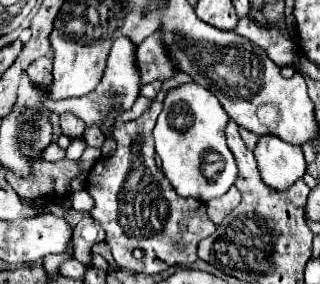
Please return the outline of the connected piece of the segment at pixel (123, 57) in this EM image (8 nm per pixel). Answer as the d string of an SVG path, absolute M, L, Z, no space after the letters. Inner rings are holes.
M120 37L114 41L110 55L108 55L108 63L106 63L106 71L102 81L98 83L98 87L94 91L90 91L88 95L82 97L70 97L58 103L46 103L46 109L50 109L52 113L74 113L78 119L82 119L86 123L86 127L102 127L110 115L120 113L120 111L128 111L134 101L140 95L140 69L136 63L136 45L128 39L128 37Z

